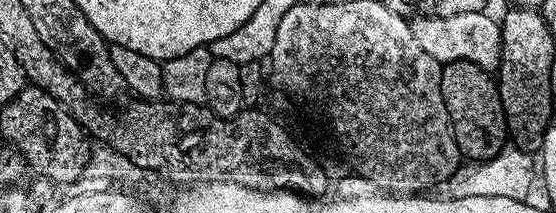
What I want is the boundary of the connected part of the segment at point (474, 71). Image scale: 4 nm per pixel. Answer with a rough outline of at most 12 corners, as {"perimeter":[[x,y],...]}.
{"perimeter":[[450,62],[441,91],[453,138],[475,162],[506,145],[490,71]]}

